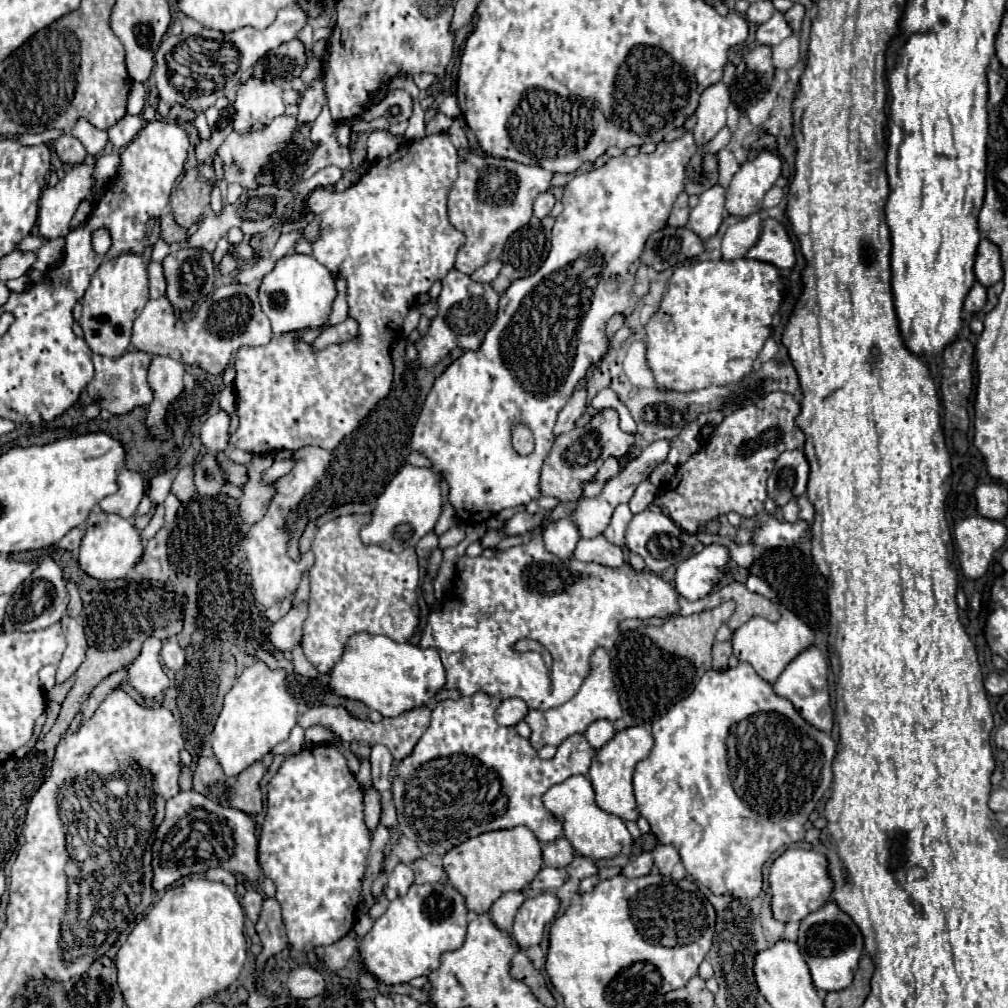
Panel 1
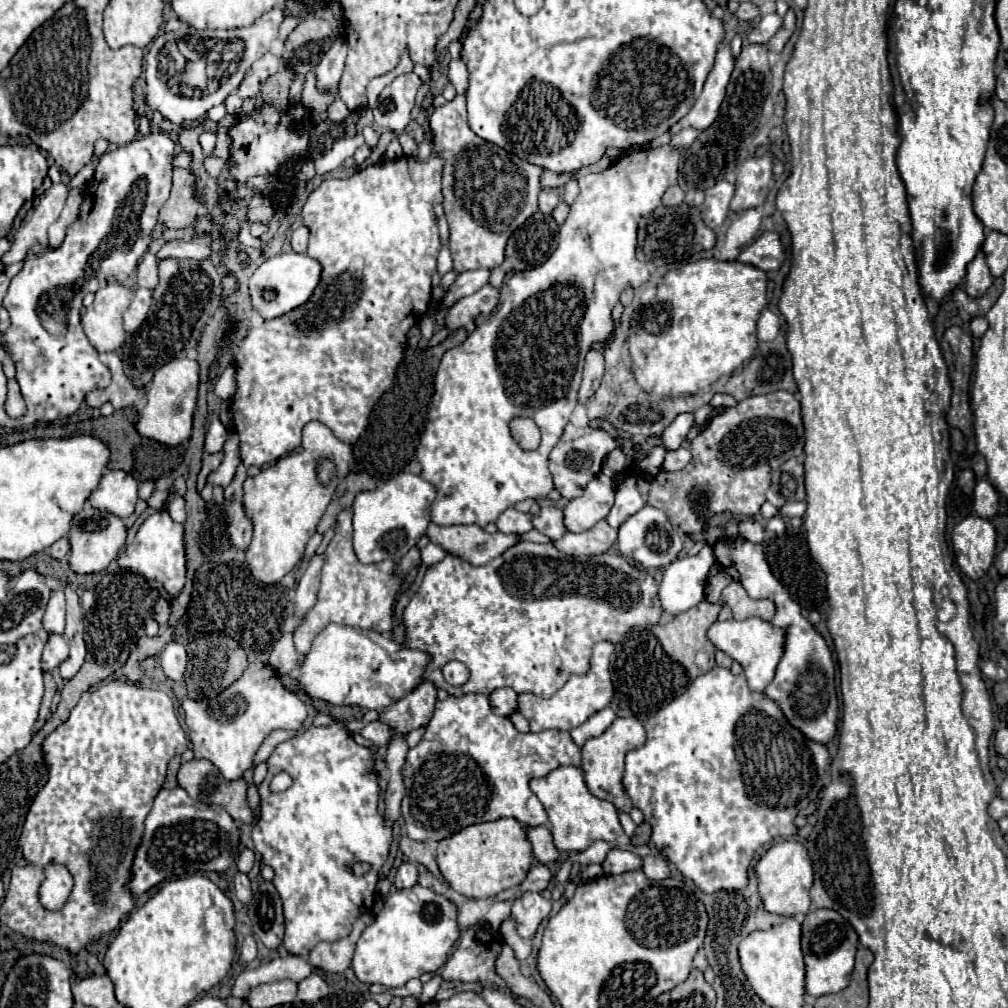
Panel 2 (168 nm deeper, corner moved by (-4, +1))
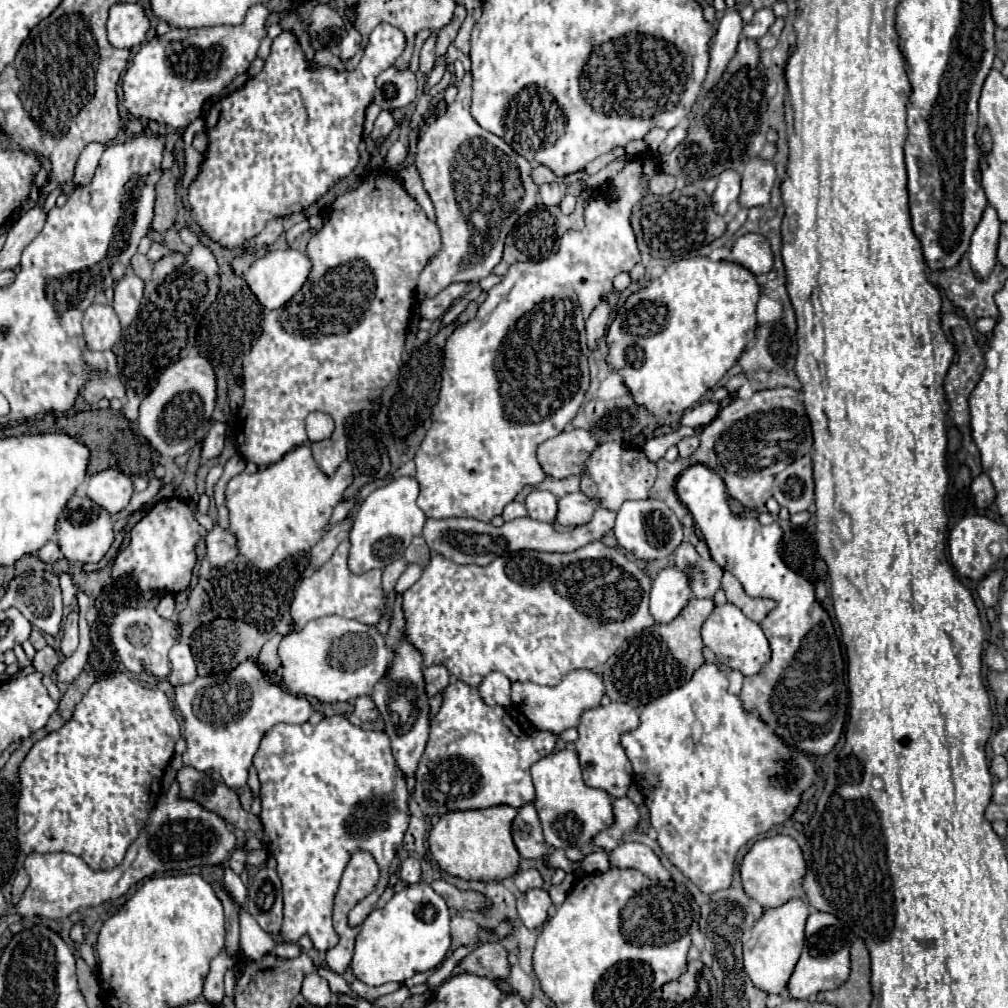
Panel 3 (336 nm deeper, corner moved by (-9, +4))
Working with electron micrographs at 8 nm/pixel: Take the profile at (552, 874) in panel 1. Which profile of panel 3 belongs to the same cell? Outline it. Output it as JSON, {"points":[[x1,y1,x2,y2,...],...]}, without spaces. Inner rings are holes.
{"points":[[536,868,532,870,524,870,524,872,518,872,514,876,514,884,520,892,526,892,526,890,532,890,532,888,542,888,544,880,540,876,540,872]]}

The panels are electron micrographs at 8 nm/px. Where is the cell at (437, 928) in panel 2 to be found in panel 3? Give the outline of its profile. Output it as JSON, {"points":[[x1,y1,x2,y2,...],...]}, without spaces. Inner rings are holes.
{"points":[[426,882,410,884,396,892,382,908,368,914,356,938,352,972,358,980,370,986,386,982,404,982,420,972,436,970,450,952,450,910]]}

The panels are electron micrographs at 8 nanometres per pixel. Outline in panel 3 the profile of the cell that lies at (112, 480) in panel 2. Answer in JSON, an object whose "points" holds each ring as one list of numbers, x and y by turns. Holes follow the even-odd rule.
{"points":[[118,468,102,470,88,480,88,498,98,506,106,508,110,514,124,510,134,494,130,476,122,474]]}

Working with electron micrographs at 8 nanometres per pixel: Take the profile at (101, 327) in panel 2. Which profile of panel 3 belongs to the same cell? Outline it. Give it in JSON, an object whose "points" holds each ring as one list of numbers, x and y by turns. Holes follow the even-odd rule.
{"points":[[92,304,84,312,82,326,90,350,110,350,122,336,118,314,110,304]]}

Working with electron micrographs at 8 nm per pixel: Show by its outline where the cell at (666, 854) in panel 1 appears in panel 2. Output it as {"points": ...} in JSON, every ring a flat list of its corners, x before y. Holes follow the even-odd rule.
{"points":[[645,855,641,857,643,859,643,865,641,865,641,871,653,879,653,881,661,881,665,877,669,877,669,867,667,867,667,861,661,857,661,855]]}

